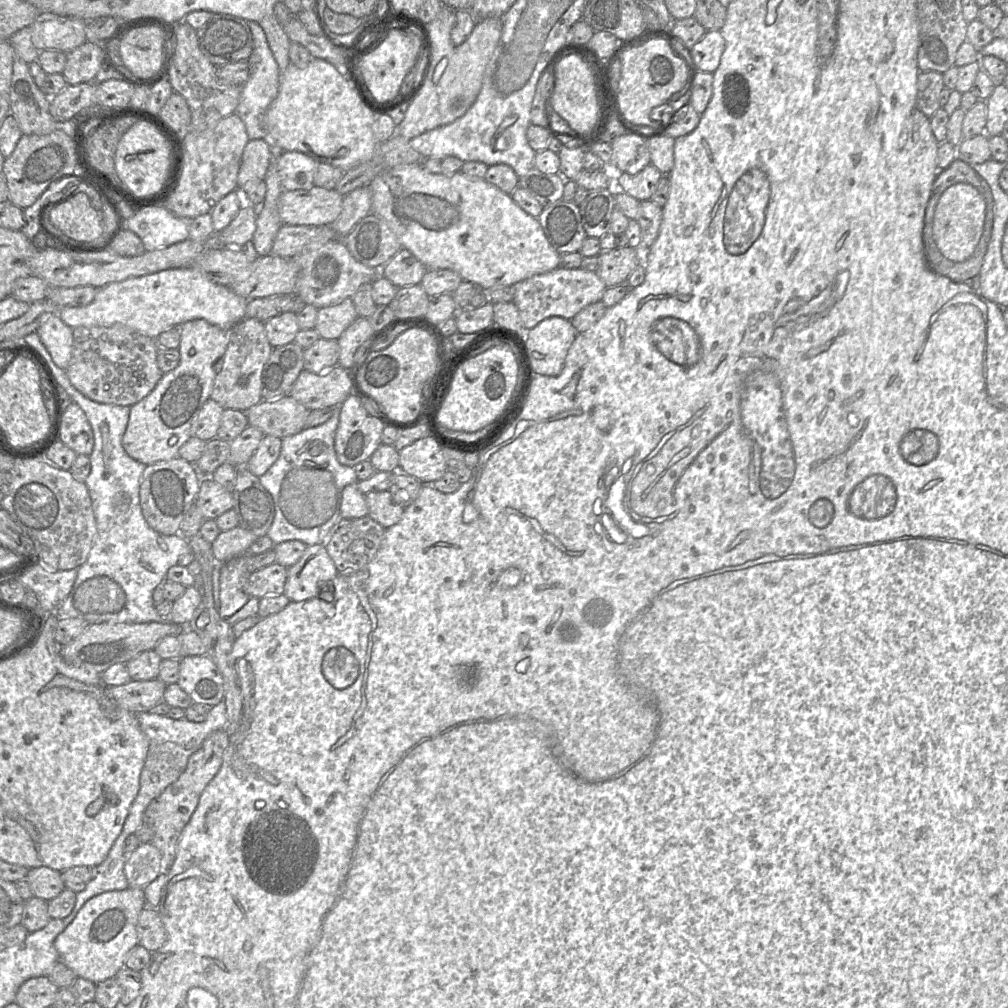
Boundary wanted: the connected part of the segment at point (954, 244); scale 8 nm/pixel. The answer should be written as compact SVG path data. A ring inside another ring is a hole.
M967 183L949 187L936 206L933 233L942 255L954 262L963 262L974 252L982 235L985 220L985 202L979 191Z

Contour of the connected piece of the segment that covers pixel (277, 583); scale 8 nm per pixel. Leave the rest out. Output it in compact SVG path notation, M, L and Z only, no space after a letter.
M273 563L264 568L253 571L243 586L243 591L258 599L269 595L284 593L287 579L287 568Z

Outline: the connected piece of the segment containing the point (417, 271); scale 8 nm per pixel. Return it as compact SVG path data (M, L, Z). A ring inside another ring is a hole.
M402 248L381 268L381 275L400 288L420 284L427 270L409 250Z

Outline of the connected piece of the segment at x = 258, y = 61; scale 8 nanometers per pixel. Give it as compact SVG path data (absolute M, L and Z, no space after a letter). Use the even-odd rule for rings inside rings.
M249 21L248 25L251 29L254 45L252 54L247 60L250 75L248 80L241 86L240 100L234 113L244 122L249 140L265 139L267 136L265 113L277 97L280 70L269 47L263 28L255 21Z

